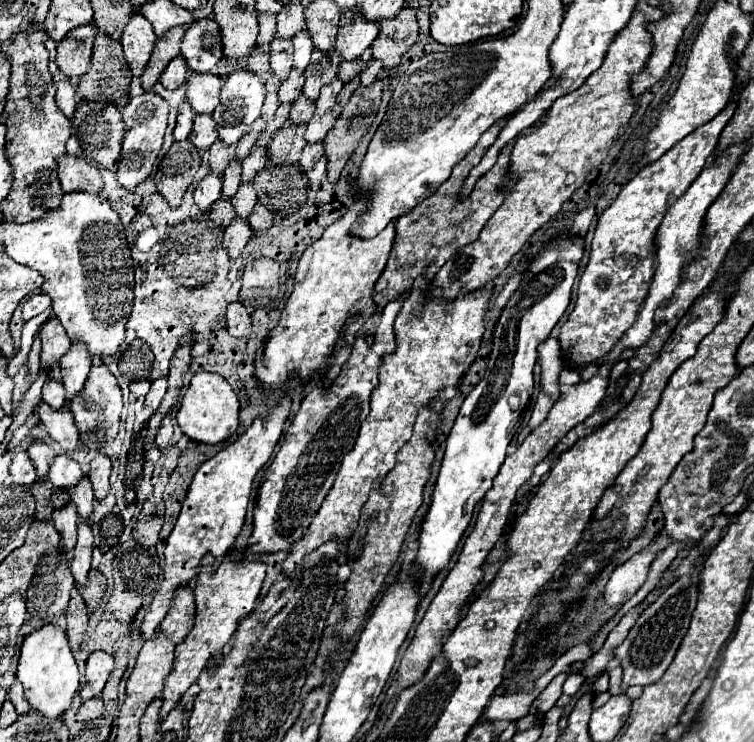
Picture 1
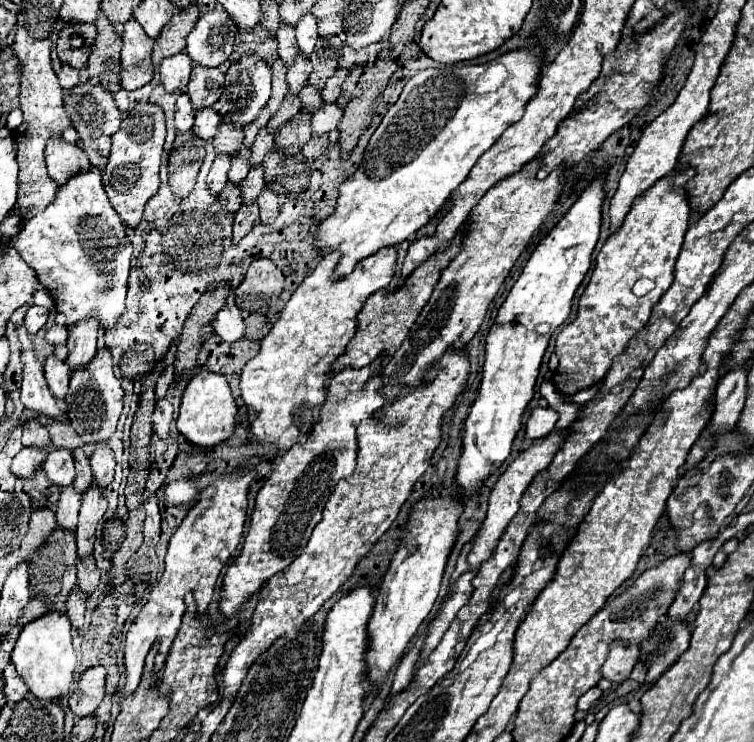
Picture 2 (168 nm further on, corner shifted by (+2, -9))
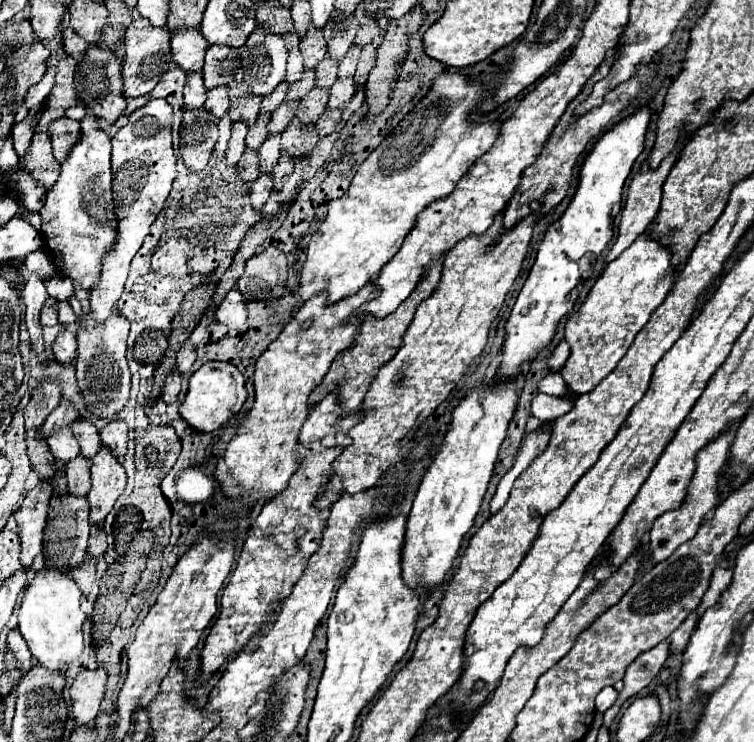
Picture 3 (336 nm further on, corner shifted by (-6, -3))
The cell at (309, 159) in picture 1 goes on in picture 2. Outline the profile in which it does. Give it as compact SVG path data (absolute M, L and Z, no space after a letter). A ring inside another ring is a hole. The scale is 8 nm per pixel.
M324 135L324 137L312 137L312 139L302 147L302 157L308 159L308 161L316 161L316 159L324 153L326 145L328 145L328 135Z

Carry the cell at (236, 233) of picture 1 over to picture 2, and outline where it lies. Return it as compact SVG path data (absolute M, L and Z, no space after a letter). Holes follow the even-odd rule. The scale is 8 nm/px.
M242 205L238 213L234 215L234 227L232 227L232 243L240 243L240 239L258 223L258 205Z

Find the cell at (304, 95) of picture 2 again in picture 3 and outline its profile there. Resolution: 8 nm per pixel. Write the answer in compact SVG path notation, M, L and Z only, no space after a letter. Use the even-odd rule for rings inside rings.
M324 57L316 65L316 85L318 87L332 87L332 83L338 79L338 61L332 57Z

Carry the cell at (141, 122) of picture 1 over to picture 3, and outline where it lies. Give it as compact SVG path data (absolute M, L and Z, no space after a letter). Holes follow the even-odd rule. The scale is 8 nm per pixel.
M152 99L136 109L128 123L112 137L112 193L118 221L114 249L102 257L102 273L96 289L90 291L90 309L96 321L104 321L122 295L130 261L142 247L150 225L156 221L176 179L176 155L172 145L172 107L164 99Z

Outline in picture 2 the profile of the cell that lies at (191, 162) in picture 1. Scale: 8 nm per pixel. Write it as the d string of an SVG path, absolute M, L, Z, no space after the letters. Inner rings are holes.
M192 131L178 133L168 155L168 185L178 199L184 199L198 177L204 159L204 141Z

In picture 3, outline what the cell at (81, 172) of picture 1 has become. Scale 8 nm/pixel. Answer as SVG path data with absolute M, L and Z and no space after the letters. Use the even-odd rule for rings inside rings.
M60 117L60 119L56 119L56 121L50 123L48 135L52 139L52 149L54 149L56 161L64 161L64 157L68 155L68 151L78 141L80 123L74 121L74 119L70 119L70 117Z

